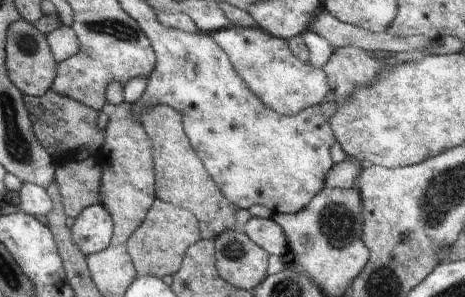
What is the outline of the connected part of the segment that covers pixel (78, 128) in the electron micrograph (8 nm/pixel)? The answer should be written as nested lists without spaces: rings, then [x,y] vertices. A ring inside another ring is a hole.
[[[54,89],[46,91],[41,97],[22,95],[29,119],[33,124],[33,131],[42,145],[57,164],[62,162],[63,157],[80,146],[88,148],[91,156],[100,156],[105,142],[106,129],[98,126],[97,112],[76,99],[58,94]]]

